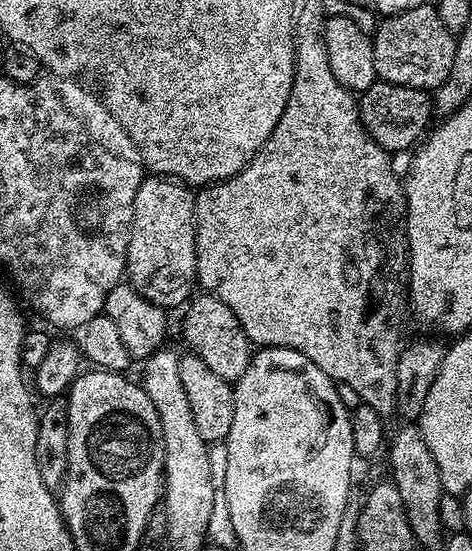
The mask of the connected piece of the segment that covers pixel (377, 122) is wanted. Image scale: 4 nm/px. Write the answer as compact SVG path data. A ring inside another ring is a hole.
M383 81L372 83L370 89L363 91L358 106L362 125L370 133L372 140L389 153L404 151L407 147L415 148L434 119L432 95L429 92Z

